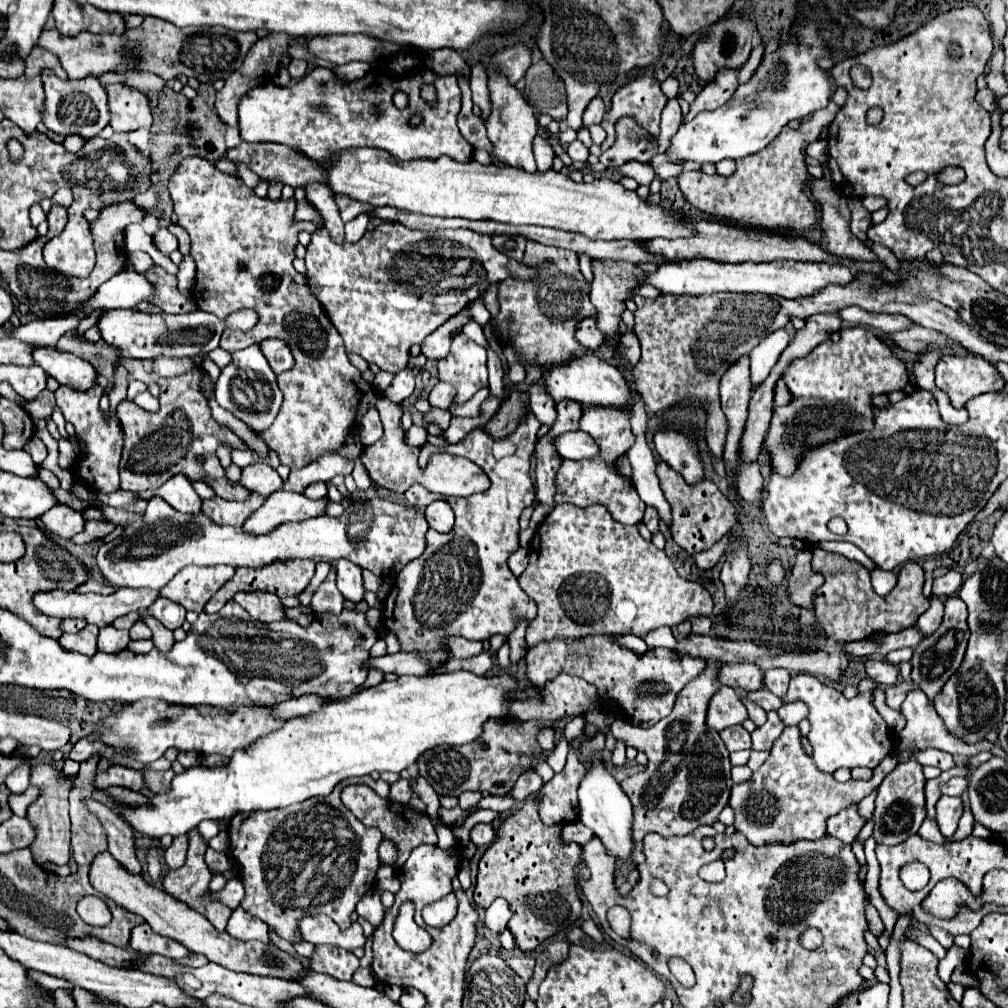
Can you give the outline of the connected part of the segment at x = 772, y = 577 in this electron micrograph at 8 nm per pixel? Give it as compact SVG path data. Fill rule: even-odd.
M773 559L769 563L769 567L765 569L765 577L771 581L773 587L779 587L783 583L783 579L785 579L785 567L783 567L783 563L779 559Z

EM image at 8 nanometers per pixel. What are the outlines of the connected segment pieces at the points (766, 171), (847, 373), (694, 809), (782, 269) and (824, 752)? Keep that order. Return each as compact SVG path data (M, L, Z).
M829 101L825 109L815 111L799 125L799 129L783 127L783 131L763 151L737 159L737 171L729 177L705 175L701 171L681 173L677 181L685 199L713 219L735 221L747 227L815 227L817 207L805 189L805 179L809 175L805 165L805 147L819 137L821 127L829 125L837 111L839 107Z
M845 327L841 329L839 343L823 341L809 355L795 359L787 367L783 381L791 389L793 401L787 407L775 407L765 447L771 457L771 467L781 475L791 475L805 447L821 445L853 431L873 429L871 397L903 389L909 375L905 363L871 331L863 327Z
M717 667L705 669L703 675L699 675L693 683L689 683L677 697L677 703L671 711L669 717L661 719L649 729L635 727L627 719L615 719L611 725L611 731L617 739L623 739L627 745L633 745L639 751L645 751L649 757L649 763L645 771L635 773L627 779L621 781L621 789L627 793L633 805L633 827L631 827L631 837L633 837L633 863L643 863L643 837L651 831L663 835L663 837L673 837L673 835L687 835L695 831L701 825L713 825L721 813L721 809L729 801L729 791L731 791L731 765L729 765L729 751L725 749L721 737L717 731L705 727L705 707L709 705L709 699L717 691L717 679L713 679L713 671Z
M691 259L681 263L665 263L657 267L655 273L649 273L647 283L657 287L661 293L675 293L675 295L709 295L719 291L733 291L733 293L765 293L765 295L779 295L785 299L799 299L811 297L825 289L827 285L847 285L855 279L853 271L847 267L833 267L825 263L797 263L797 261L773 261L773 263L713 263L709 259Z
M795 675L791 679L789 691L785 693L785 697L781 697L781 701L803 701L807 705L807 721L811 723L807 739L813 747L811 757L819 771L833 773L839 767L875 769L891 751L895 751L895 733L885 725L873 705L875 687L877 685L865 677L857 685L857 697L845 699L841 691L817 681L813 675Z

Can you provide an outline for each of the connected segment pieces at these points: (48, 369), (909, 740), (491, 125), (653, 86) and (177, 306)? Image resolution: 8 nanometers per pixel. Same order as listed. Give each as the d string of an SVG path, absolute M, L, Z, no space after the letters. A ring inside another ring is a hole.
M41 347L41 351L33 351L33 357L35 363L43 367L45 373L57 379L61 385L69 385L77 391L87 391L97 383L97 369L89 361L79 359L73 353Z
M911 691L911 693L907 695L907 699L903 701L903 705L901 705L901 711L903 711L905 719L907 719L907 725L905 725L905 729L899 733L899 751L909 749L909 747L919 747L919 749L933 747L942 749L942 751L948 752L955 757L971 757L981 753L981 751L991 749L991 751L993 751L993 755L1001 755L1001 757L1005 757L1005 759L1007 759L1007 755L999 749L999 745L989 743L986 739L977 741L977 743L973 743L973 745L969 745L969 743L965 743L965 741L957 739L955 735L951 735L951 733L947 731L945 723L941 721L941 717L937 715L935 707L931 705L931 701L927 699L927 695L925 695L923 691Z
M491 73L489 91L491 91L491 103L493 103L493 111L487 119L487 137L493 145L489 155L495 161L501 161L505 165L519 167L519 169L525 169L529 173L535 173L537 165L535 165L535 157L533 157L533 139L535 139L539 127L537 127L537 121L535 121L533 107L529 107L529 103L525 103L523 95L515 87L505 83L503 75Z
M641 75L615 91L611 107L605 113L601 127L607 131L607 139L601 145L607 151L615 143L615 125L621 117L633 117L637 125L651 131L655 137L659 133L659 117L667 103L661 91L661 83L653 77Z
M153 265L153 269L143 273L145 279L155 287L153 299L147 299L149 303L161 307L165 313L189 313L197 309L193 297L185 297L177 291L177 277L161 269L159 265Z

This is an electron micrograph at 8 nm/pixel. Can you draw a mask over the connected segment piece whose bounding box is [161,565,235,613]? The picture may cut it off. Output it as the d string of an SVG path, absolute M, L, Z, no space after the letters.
M217 565L217 567L185 567L173 581L161 589L161 597L167 597L187 611L201 613L205 603L215 595L215 591L227 583L235 573L235 567Z

